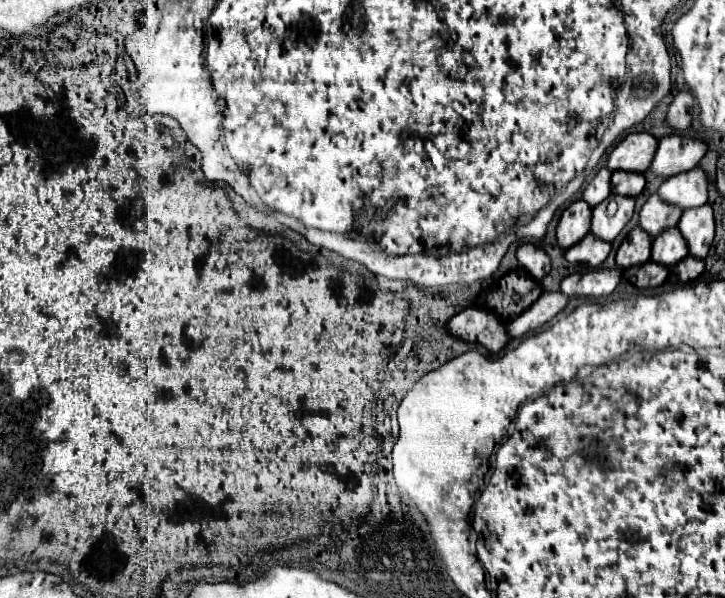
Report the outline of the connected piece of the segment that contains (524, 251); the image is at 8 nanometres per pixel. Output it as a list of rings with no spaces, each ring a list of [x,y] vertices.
[[[520,245],[518,251],[516,251],[516,257],[518,257],[518,263],[520,267],[534,279],[534,281],[542,281],[544,275],[550,271],[550,259],[548,255],[544,253],[544,249],[536,247],[536,245]]]

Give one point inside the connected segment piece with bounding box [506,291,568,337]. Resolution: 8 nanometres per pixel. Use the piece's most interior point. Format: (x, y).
(549, 304)

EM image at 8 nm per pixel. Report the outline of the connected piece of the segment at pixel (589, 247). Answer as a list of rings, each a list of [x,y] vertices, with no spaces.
[[[586,235],[580,243],[570,247],[566,251],[566,261],[572,265],[588,265],[592,269],[598,269],[610,253],[610,243],[600,241],[594,235]]]

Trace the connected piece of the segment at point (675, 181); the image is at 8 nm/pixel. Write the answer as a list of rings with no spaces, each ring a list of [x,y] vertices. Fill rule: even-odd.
[[[694,167],[686,173],[674,175],[670,179],[664,179],[658,195],[664,203],[676,205],[682,211],[690,207],[702,207],[708,199],[708,181],[700,167]]]

